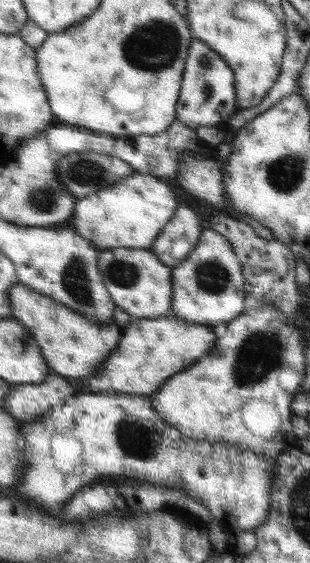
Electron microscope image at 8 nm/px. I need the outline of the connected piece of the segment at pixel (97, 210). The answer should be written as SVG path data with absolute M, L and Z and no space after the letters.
M137 171L111 185L113 187L103 187L87 197L77 199L70 218L77 235L96 244L101 250L112 248L149 250L177 209L175 193L165 181L161 181L161 178Z

